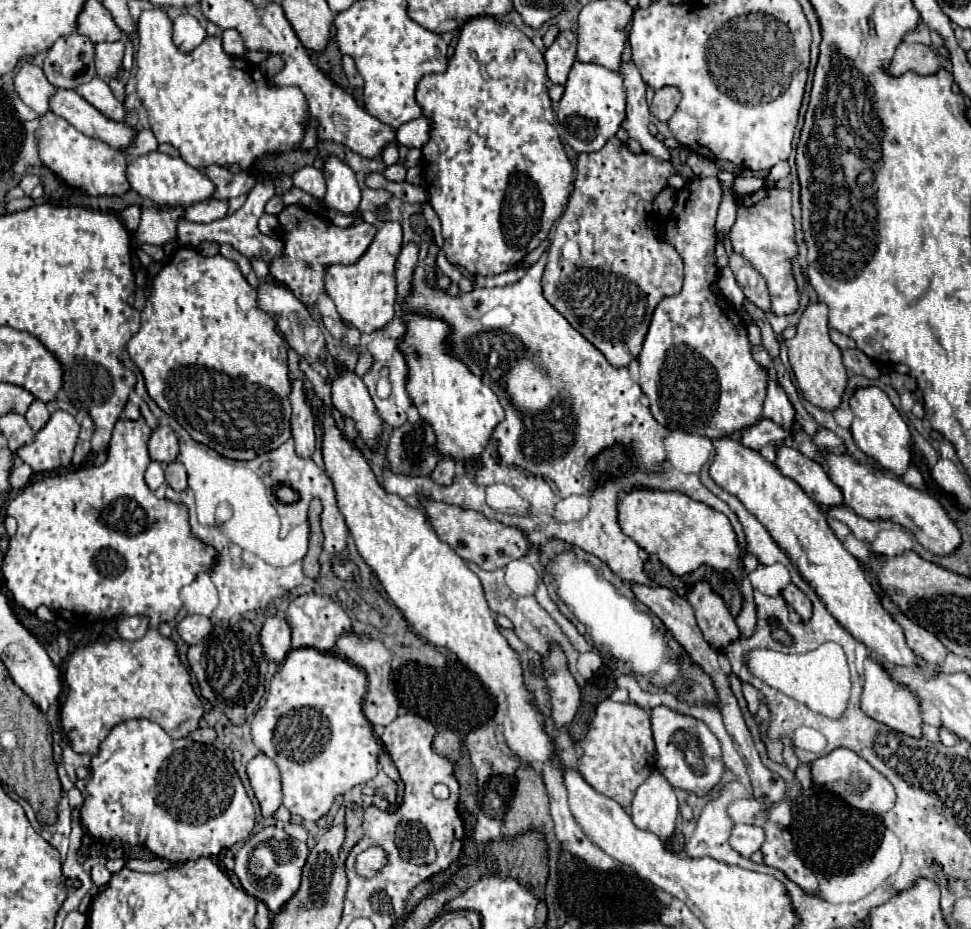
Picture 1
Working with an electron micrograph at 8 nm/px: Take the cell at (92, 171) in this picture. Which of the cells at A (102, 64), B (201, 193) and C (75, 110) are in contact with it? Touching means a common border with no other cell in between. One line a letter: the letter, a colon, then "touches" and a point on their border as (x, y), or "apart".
A: apart
B: touches (126, 175)
C: touches (83, 132)

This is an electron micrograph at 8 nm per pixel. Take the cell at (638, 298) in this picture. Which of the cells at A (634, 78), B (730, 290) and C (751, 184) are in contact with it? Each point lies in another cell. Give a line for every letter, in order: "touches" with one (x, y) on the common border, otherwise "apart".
A: touches (657, 156)
B: apart
C: apart

